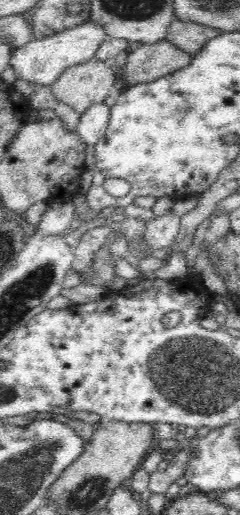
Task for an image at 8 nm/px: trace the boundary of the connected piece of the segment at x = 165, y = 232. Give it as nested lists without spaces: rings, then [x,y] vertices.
[[[172,211],[156,216],[151,222],[147,222],[143,235],[144,240],[148,242],[148,250],[154,251],[170,247],[180,226],[181,217]]]

